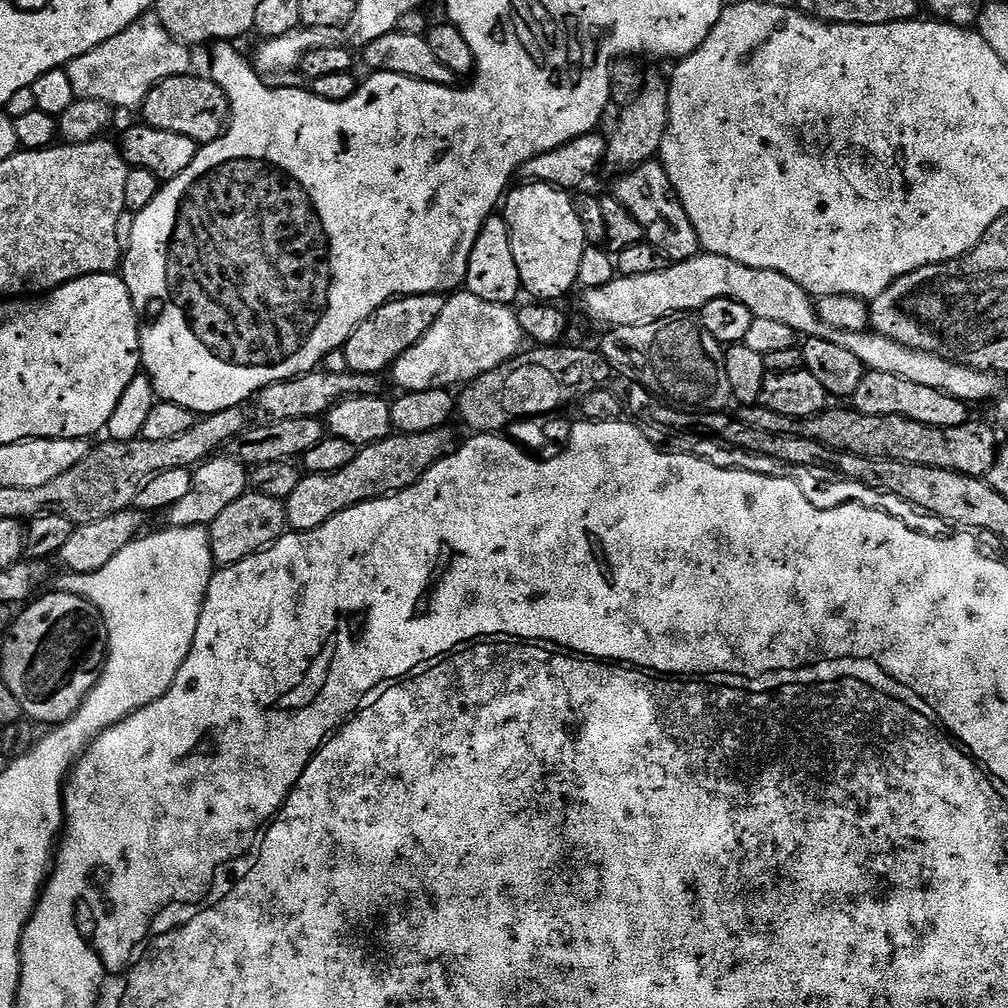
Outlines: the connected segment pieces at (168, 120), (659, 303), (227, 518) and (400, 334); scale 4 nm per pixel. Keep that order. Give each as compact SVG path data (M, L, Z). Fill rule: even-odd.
M196 75L171 76L154 86L154 90L146 94L142 105L143 123L149 128L186 134L200 146L223 136L230 119L228 95L222 90L222 86L215 84L207 75Z
M713 252L669 263L662 270L654 270L654 274L617 275L606 286L583 289L582 295L585 314L604 324L603 326L614 328L646 326L653 324L655 320L666 320L677 314L695 313L704 308L706 302L714 302L714 298L730 298L734 302L742 302L742 306L746 306L746 310L750 310L755 318L786 322L786 326L793 328L801 337L834 342L834 346L850 350L850 354L854 354L854 358L858 358L858 362L862 362L867 371L894 374L894 378L906 378L906 382L918 382L918 386L942 390L965 402L991 401L1002 392L1001 377L995 372L983 372L960 364L957 360L947 360L933 352L902 346L902 342L894 342L894 338L886 338L875 330L838 330L816 313L813 297L798 282L792 282L786 274L778 274L778 270L758 270L754 266L742 266L742 262L722 258Z
M251 490L230 502L230 506L226 506L226 510L222 510L222 514L218 514L218 518L207 525L213 561L220 566L237 564L254 552L263 552L268 545L280 539L288 528L284 506L283 500Z
M431 292L417 296L398 296L382 305L370 318L366 318L366 322L359 324L344 343L342 355L348 363L345 364L347 371L380 374L383 368L384 371L391 369L392 363L406 350L410 350L410 346L414 346L414 342L418 342L418 338L422 338L430 326L434 326L438 314L442 314L444 301L445 297L441 293Z

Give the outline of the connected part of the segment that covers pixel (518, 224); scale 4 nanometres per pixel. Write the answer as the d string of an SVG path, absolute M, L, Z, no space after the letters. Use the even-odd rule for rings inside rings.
M535 182L518 184L507 193L502 204L502 215L510 230L510 250L514 250L514 262L518 265L520 287L527 295L528 292L532 295L529 297L537 301L560 302L571 288L577 287L578 266L582 262L582 250L586 247L582 222L575 213L575 202L565 189L556 188L553 184Z

